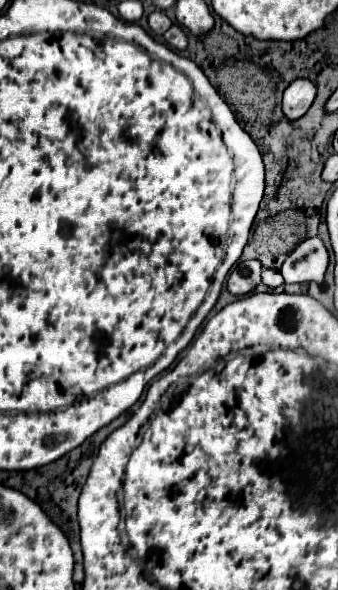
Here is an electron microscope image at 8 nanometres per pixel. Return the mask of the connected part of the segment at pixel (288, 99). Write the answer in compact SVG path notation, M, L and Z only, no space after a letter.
M294 80L286 90L282 98L282 112L284 116L294 122L300 116L304 116L314 102L316 86L310 80Z

